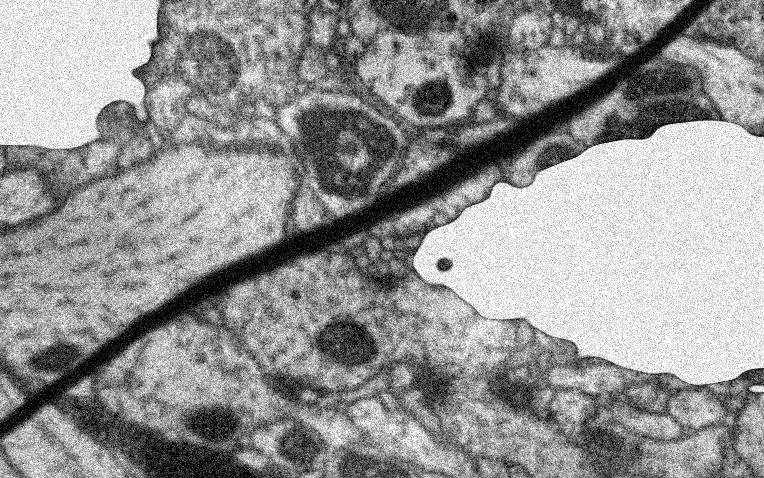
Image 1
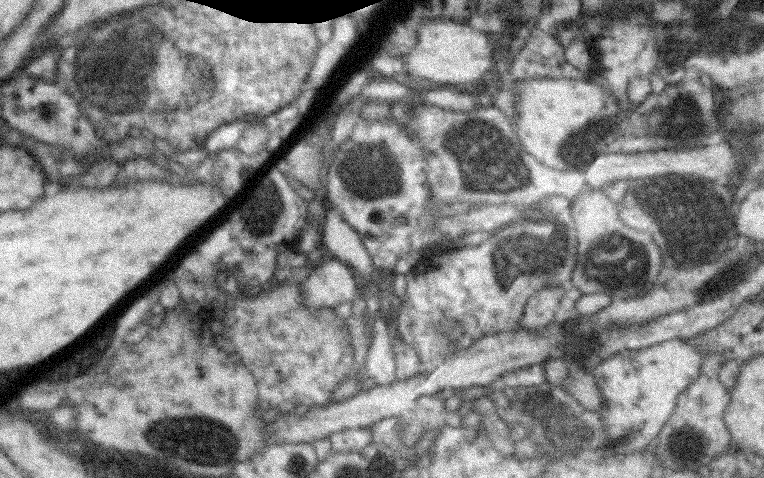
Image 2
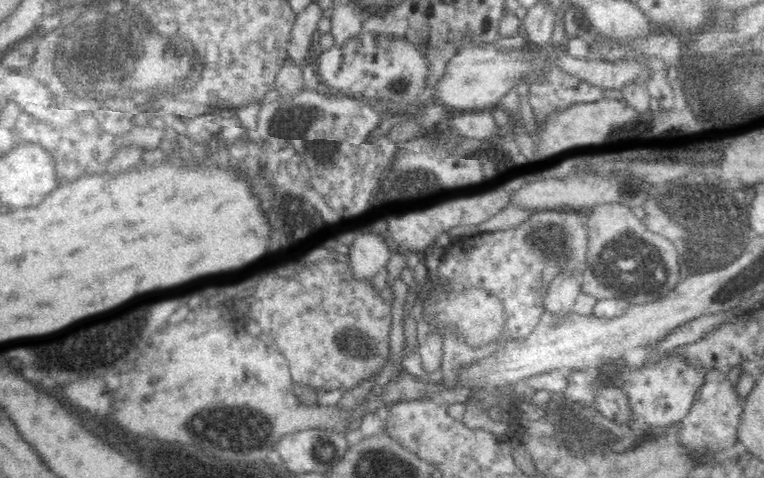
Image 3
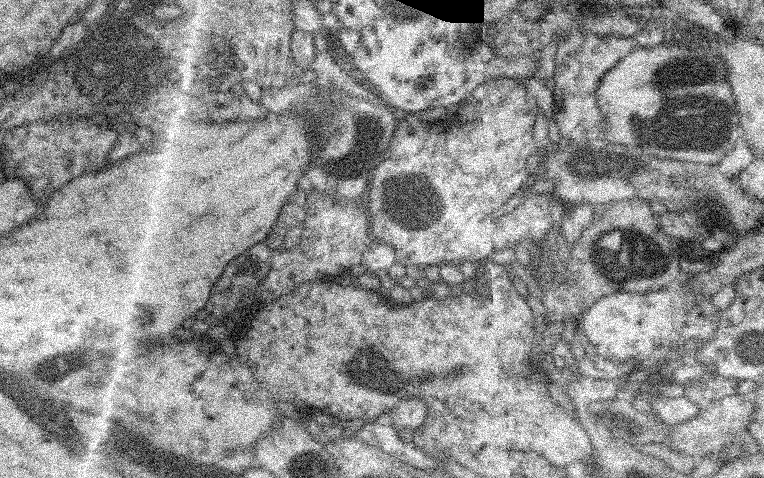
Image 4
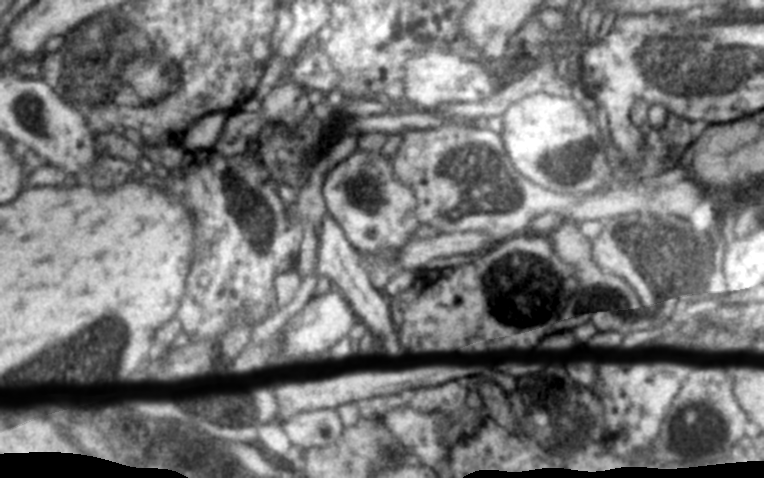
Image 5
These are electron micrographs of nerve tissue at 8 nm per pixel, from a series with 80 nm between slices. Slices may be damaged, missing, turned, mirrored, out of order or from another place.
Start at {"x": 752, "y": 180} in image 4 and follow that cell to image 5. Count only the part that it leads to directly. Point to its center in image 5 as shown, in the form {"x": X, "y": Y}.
{"x": 747, "y": 267}

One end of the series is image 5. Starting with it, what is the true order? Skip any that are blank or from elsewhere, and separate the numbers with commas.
5, 2, 3, 1, 4

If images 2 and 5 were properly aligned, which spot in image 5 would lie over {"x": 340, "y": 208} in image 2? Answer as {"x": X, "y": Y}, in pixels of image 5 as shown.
{"x": 339, "y": 227}

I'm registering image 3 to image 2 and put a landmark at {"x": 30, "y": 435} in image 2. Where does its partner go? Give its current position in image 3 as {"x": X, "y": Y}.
{"x": 66, "y": 430}

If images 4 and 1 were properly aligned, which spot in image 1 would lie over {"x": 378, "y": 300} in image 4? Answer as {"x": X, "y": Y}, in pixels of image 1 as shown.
{"x": 359, "y": 267}

